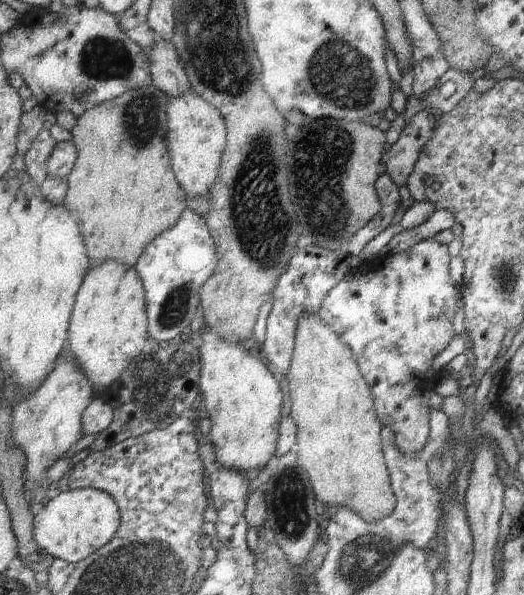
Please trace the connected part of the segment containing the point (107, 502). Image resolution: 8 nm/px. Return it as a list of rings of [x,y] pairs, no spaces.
[[[98,488],[70,489],[44,503],[35,513],[35,536],[43,553],[73,564],[106,547],[123,527],[119,501],[111,493]]]

